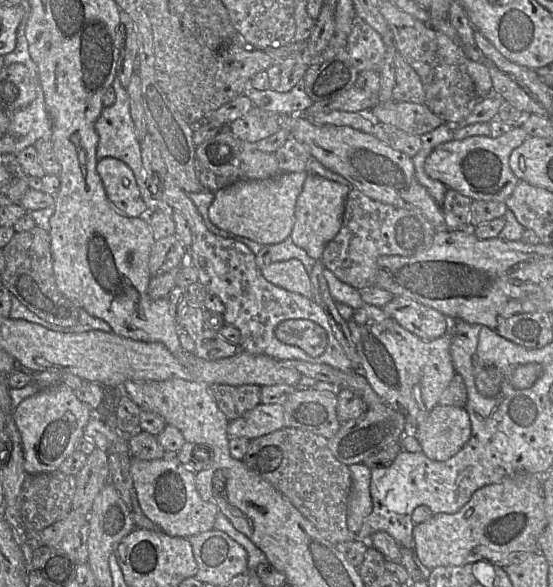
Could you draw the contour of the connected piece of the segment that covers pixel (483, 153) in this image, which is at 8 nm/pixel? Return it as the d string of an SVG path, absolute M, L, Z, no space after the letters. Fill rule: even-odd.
M520 126L500 137L472 136L461 140L451 140L437 145L424 163L425 173L473 200L504 202L520 181L509 167L511 152L528 137Z

